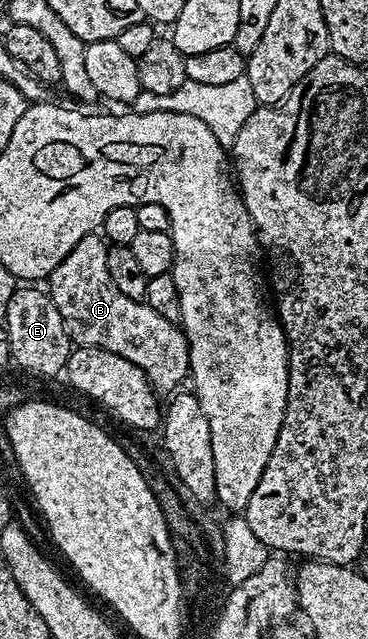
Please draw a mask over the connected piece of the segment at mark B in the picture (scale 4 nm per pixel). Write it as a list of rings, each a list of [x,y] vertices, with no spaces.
[[[96,232],[88,233],[75,247],[71,247],[71,255],[55,267],[55,271],[47,278],[47,292],[59,315],[65,321],[65,329],[69,332],[69,340],[74,346],[90,345],[111,351],[115,355],[123,355],[135,367],[145,372],[154,389],[158,391],[173,391],[178,388],[181,380],[186,380],[189,373],[189,342],[186,341],[184,332],[175,327],[174,322],[165,321],[163,315],[159,315],[144,301],[127,299],[115,283],[111,283],[111,274],[107,271],[107,245]]]

